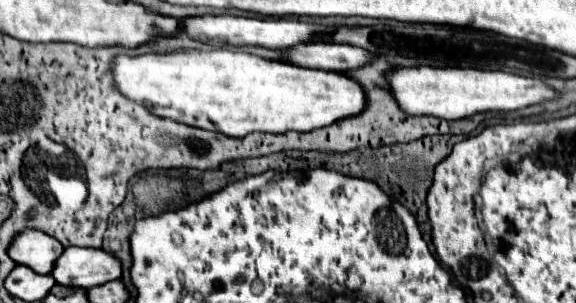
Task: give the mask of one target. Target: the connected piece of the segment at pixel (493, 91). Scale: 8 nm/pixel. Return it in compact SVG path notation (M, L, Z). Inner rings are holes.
M400 66L386 72L386 84L396 104L412 116L436 116L444 120L468 118L478 112L518 110L542 100L552 100L556 92L538 78L526 78L504 70L480 70L462 66Z

